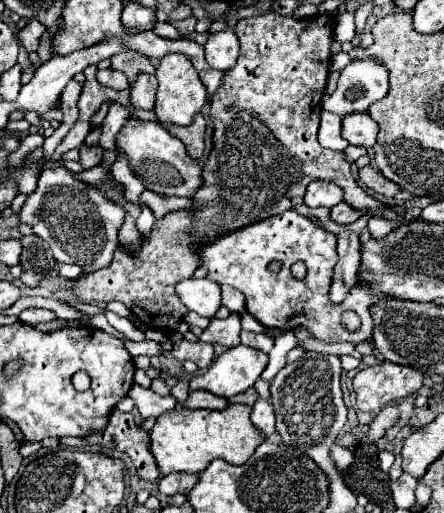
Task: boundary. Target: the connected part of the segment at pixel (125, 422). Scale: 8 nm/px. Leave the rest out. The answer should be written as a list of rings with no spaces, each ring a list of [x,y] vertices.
[[[113,409],[109,413],[109,423],[105,425],[105,429],[89,435],[85,445],[101,445],[107,449],[123,451],[131,457],[139,477],[145,477],[147,481],[157,481],[159,469],[149,449],[149,441],[149,433],[133,421],[131,413]]]

